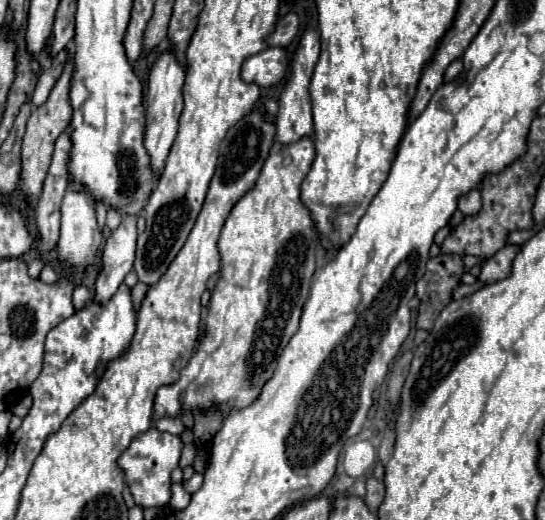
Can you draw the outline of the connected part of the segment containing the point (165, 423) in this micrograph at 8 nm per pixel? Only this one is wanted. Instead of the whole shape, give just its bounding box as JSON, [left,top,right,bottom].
[153,417,185,435]

